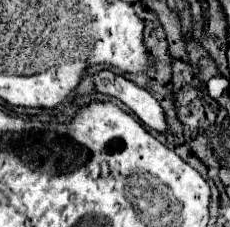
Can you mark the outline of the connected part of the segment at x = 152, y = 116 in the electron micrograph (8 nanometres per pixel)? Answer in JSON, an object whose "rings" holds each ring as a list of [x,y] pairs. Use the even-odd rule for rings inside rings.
{"rings":[[[108,69],[92,73],[90,79],[98,93],[104,93],[104,95],[110,95],[110,97],[122,101],[146,127],[152,127],[156,131],[166,131],[164,111],[162,111],[160,103],[152,97],[152,93],[148,93],[146,89],[138,87],[136,83],[132,83],[126,77],[116,75]]]}

